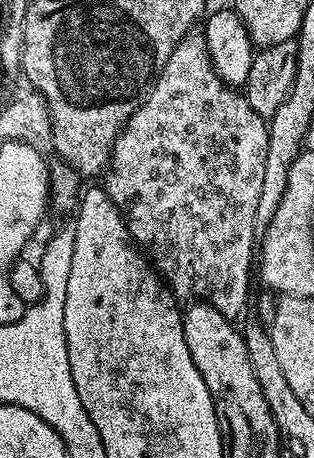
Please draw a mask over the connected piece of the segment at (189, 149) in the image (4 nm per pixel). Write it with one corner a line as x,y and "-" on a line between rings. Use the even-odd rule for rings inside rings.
203,33
187,34
181,42
170,52
170,60
157,76
156,83
148,92
144,103
130,116
130,120
116,137
112,149
112,158
108,162
108,169
102,178
104,191
114,200
114,204
124,216
124,223
128,225
128,233
133,242
150,259
153,267
162,275
163,281
170,287
177,299
199,300
209,302
222,316
233,320
248,306
248,289
252,286
252,253
258,250
258,200
262,197
262,176
266,176
266,158
268,152
268,122
249,104
248,99
237,87
228,85
212,66
208,55
208,45

